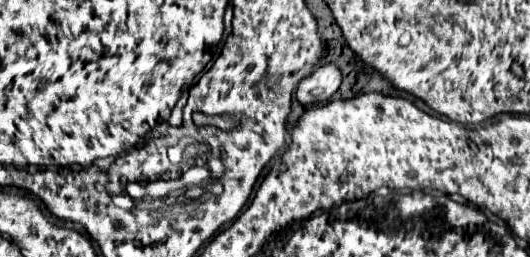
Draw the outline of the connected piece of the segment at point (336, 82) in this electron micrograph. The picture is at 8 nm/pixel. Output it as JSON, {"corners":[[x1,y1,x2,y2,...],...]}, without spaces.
{"corners":[[325,64,299,84,295,96,303,106,317,106,327,102,339,90,341,82,343,82,341,70,333,64]]}

